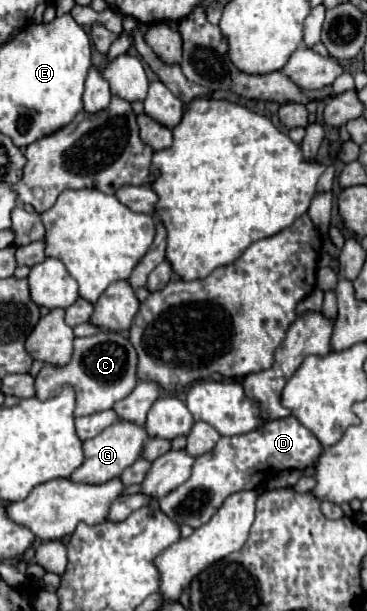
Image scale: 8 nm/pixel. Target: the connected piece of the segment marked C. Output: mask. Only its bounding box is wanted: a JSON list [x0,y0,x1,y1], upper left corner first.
[34,331,136,417]

